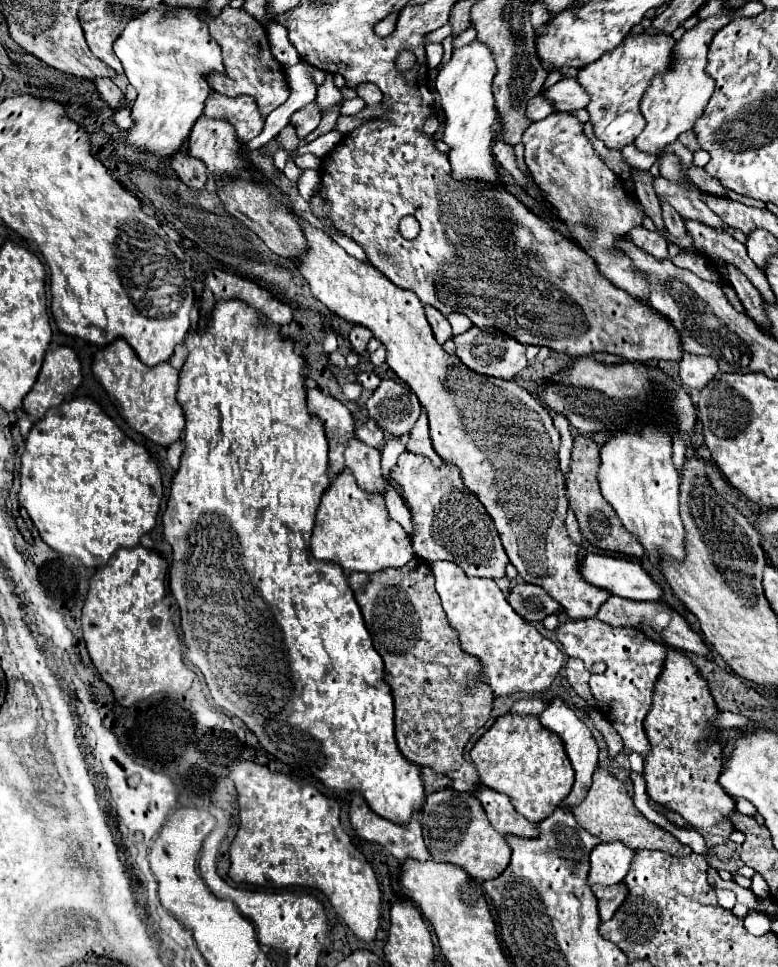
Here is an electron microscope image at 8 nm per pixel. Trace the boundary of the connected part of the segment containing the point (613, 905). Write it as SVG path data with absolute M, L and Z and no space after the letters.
M617 883L615 887L593 887L593 893L599 901L599 915L601 921L609 921L613 913L619 909L623 899L627 897L627 885Z

